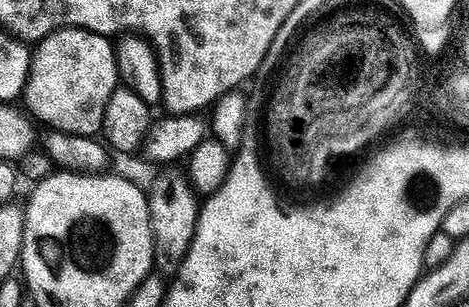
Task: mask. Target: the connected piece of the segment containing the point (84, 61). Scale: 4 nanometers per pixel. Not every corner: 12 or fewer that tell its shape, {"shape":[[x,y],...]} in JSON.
{"shape":[[61,28],[22,98],[49,131],[96,138],[122,82],[113,43]]}

